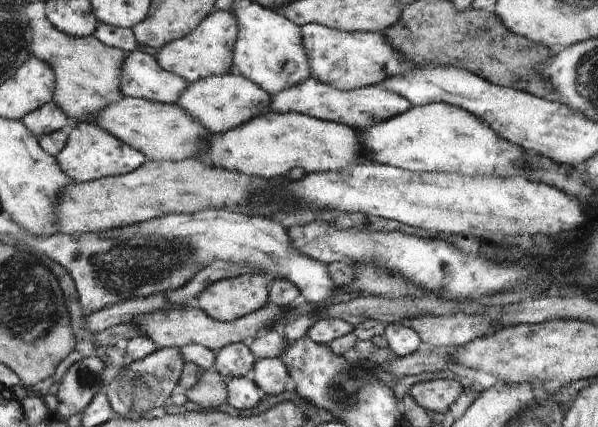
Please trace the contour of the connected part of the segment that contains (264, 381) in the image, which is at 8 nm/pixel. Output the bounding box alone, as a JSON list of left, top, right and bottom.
[250,357,291,395]

